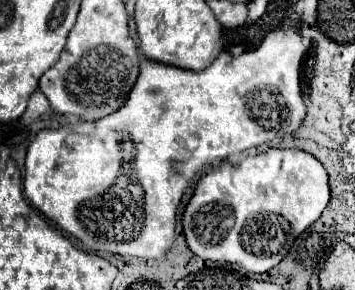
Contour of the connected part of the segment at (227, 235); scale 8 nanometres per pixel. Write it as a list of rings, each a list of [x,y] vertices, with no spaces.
[[[267,149],[259,155],[243,157],[235,167],[231,161],[223,161],[219,167],[205,173],[185,209],[183,229],[189,249],[201,259],[235,263],[249,273],[265,273],[275,267],[293,247],[289,245],[289,237],[295,239],[309,225],[313,225],[321,217],[327,203],[327,171],[317,157],[301,149]]]

